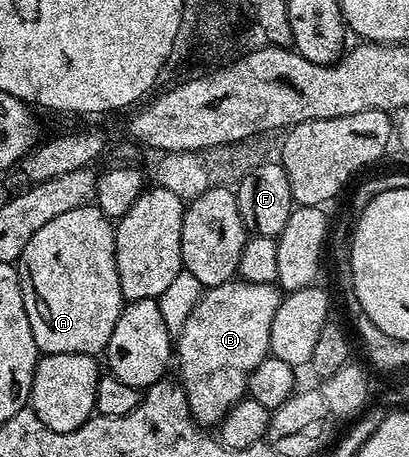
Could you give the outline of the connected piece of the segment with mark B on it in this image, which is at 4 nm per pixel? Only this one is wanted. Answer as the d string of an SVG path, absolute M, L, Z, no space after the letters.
M234 280L208 287L195 304L175 346L181 349L179 381L189 401L194 422L220 423L236 402L246 397L249 378L264 358L270 357L271 322L283 294L274 284Z

